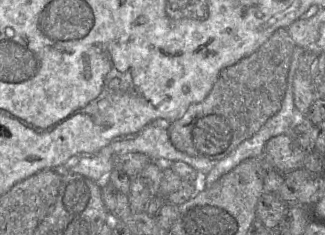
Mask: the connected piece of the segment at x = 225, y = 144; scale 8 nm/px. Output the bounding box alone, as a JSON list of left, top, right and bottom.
[167,28,294,162]

